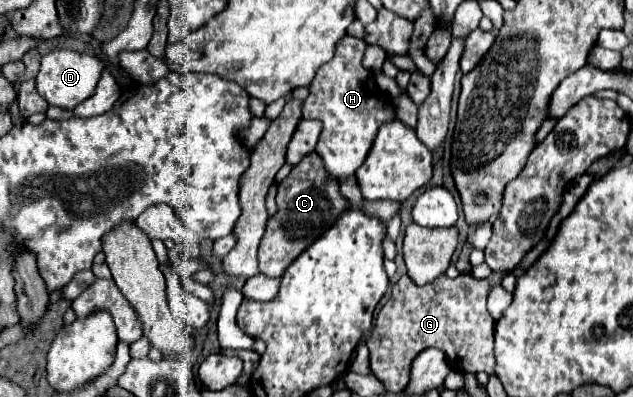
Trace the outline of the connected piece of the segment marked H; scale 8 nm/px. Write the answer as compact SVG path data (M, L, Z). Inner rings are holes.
M341 38L339 46L335 46L335 58L319 66L309 86L311 92L303 104L303 118L319 120L323 124L317 154L323 158L325 170L337 180L349 178L357 172L369 154L379 126L397 118L391 98L379 90L373 74L367 74L361 66L365 48L367 44L361 38Z

